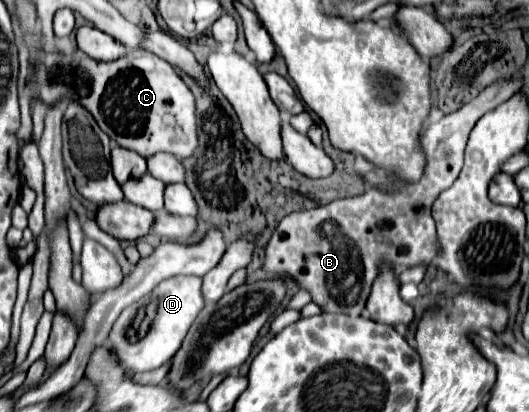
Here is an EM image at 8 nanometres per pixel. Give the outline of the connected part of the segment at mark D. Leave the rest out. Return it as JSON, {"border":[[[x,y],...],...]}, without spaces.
{"border":[[[199,276],[167,278],[161,284],[157,284],[157,288],[153,288],[151,296],[137,300],[135,304],[127,306],[121,312],[121,316],[113,324],[109,342],[115,346],[125,366],[133,368],[135,372],[145,372],[145,370],[159,368],[161,364],[169,362],[171,356],[175,356],[195,316],[203,310],[205,300],[201,294],[201,284],[203,284],[203,278]]]}

